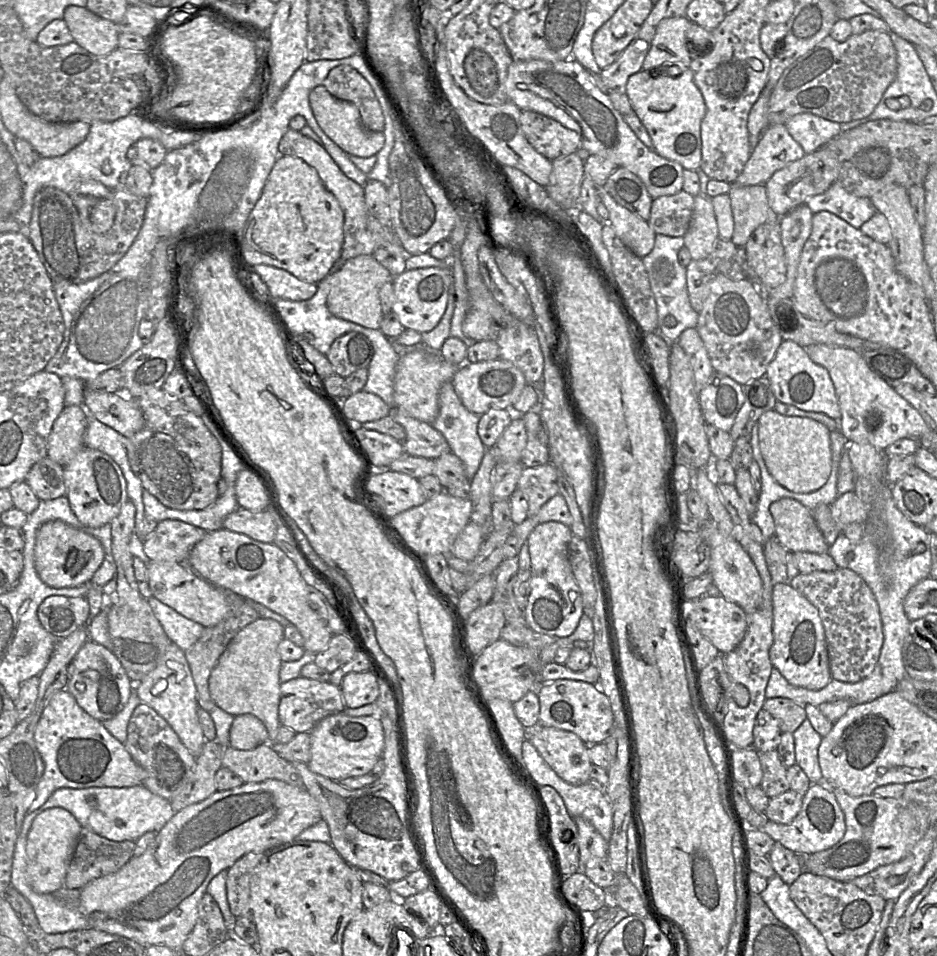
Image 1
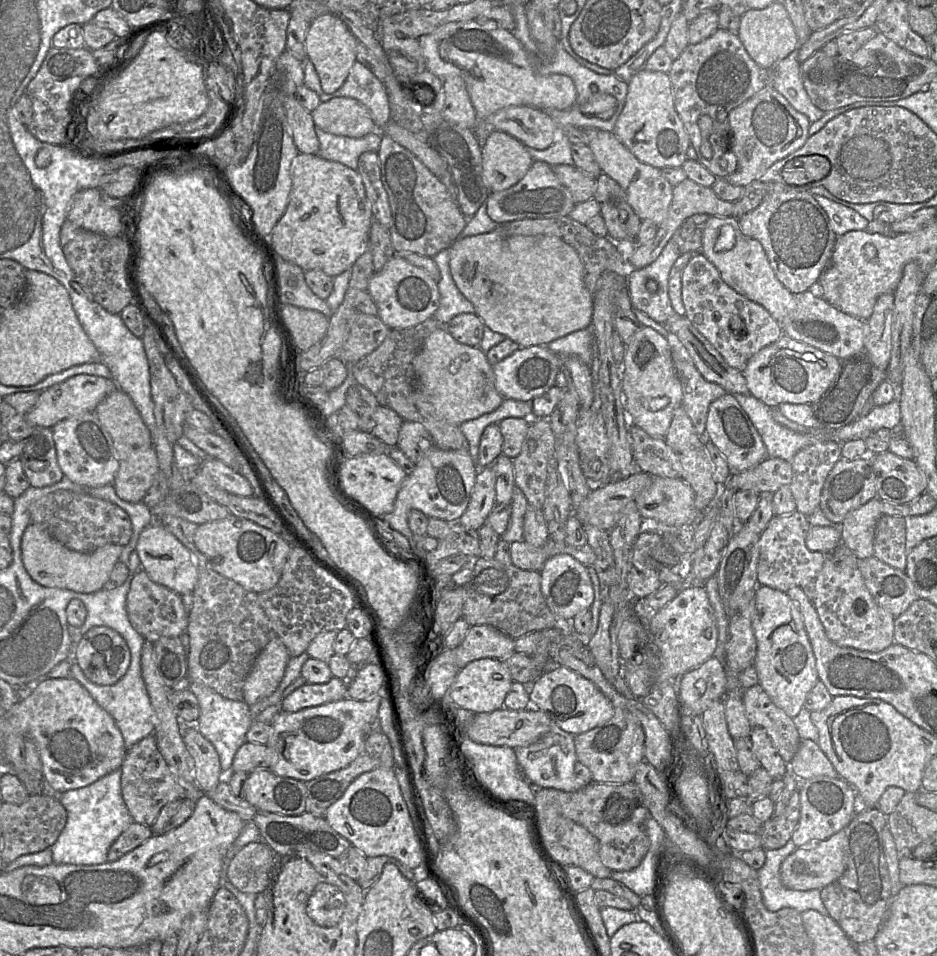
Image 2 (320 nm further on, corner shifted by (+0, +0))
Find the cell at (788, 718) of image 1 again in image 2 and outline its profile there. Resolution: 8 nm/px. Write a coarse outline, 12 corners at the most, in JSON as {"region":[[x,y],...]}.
{"region":[[759,684],[742,689],[751,726],[789,764],[801,743],[793,718]]}

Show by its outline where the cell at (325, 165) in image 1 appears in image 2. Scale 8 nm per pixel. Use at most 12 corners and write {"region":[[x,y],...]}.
{"region":[[295,95],[285,113],[299,153],[317,154],[320,143],[311,112]]}

